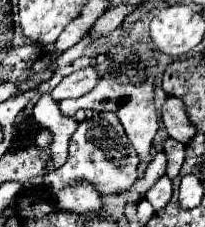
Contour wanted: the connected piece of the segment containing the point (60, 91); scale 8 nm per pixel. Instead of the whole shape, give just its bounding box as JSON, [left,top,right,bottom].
[51,67,101,101]

